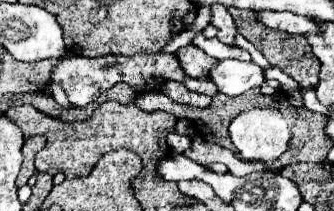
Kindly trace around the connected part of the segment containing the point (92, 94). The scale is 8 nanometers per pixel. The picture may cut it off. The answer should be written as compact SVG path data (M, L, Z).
M157 51L157 53L135 53L135 55L119 55L119 53L113 55L111 53L111 55L99 55L99 57L83 57L83 55L61 57L61 59L57 59L57 65L51 71L49 87L53 83L59 83L65 89L67 99L69 99L69 103L73 107L85 107L91 101L95 101L103 91L111 89L119 81L129 83L139 93L145 93L145 91L157 89L155 79L175 79L175 81L181 81L187 89L203 93L203 95L209 95L209 97L215 97L219 93L215 83L211 83L207 79L191 79L191 77L187 77L183 67L181 67L181 63L179 63L177 53L163 53L163 51Z

